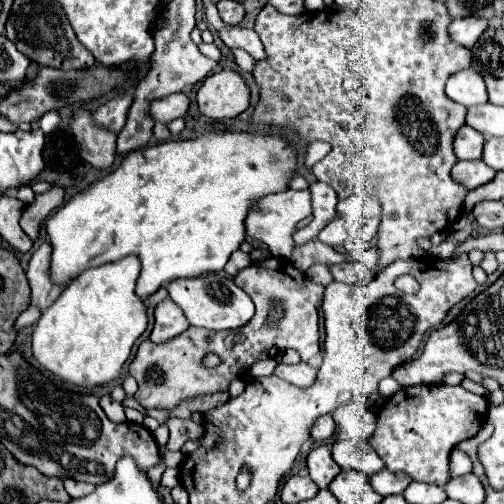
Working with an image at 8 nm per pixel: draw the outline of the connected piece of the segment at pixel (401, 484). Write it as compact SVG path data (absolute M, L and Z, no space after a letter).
M387 468L371 476L371 486L377 494L381 496L391 496L391 494L403 494L403 490L411 484L411 478L407 474L395 474L389 472Z

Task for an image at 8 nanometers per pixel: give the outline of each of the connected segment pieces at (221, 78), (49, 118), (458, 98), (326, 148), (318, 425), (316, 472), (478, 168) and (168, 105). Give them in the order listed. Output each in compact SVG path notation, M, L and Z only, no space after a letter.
M219 70L205 78L197 92L201 114L213 120L235 118L249 108L251 92L245 78L235 70Z
M49 112L49 114L45 114L45 116L39 120L39 128L41 128L45 134L51 134L53 128L59 126L59 122L61 122L59 114L57 114L57 112Z
M459 70L447 80L447 96L463 106L487 102L487 89L482 74L475 70Z
M315 140L315 142L311 142L311 146L309 146L309 152L307 152L305 166L307 166L307 168L311 168L315 162L319 162L321 158L325 158L329 152L331 152L331 144L329 144L329 142L321 142L321 140Z
M325 414L315 422L315 426L311 430L311 436L313 436L313 440L327 440L333 432L335 432L333 418L331 418L331 414Z
M319 446L319 448L315 448L315 450L309 452L309 456L307 456L307 468L309 468L311 480L319 488L327 488L331 484L331 480L341 472L341 468L331 458L331 452L329 452L327 446Z
M475 160L475 162L457 162L451 170L453 180L457 180L459 184L463 184L467 190L473 190L481 184L487 184L489 180L495 178L495 170L491 166L487 166L483 160Z
M179 92L179 94L153 100L153 104L149 106L149 114L155 122L167 124L175 118L181 118L187 112L187 108L189 108L189 98L183 92Z

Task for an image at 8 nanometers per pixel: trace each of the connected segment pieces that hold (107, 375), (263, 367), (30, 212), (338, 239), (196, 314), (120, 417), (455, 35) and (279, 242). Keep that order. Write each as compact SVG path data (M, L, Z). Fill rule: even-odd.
M125 256L105 266L81 272L59 298L43 310L33 330L33 354L65 382L93 388L107 384L121 374L121 366L131 354L135 340L147 328L147 310L135 294L141 262L137 256Z
M269 358L269 360L259 360L249 368L249 376L253 378L261 378L261 376L271 376L273 368L277 366L277 360Z
M51 186L47 192L37 194L35 200L23 208L20 226L31 240L37 240L41 224L63 204L63 198L65 190L61 186Z
M335 218L331 224L327 224L321 234L319 234L319 240L329 244L329 246L337 246L337 244L343 244L347 232L345 232L345 226L343 226L343 218Z
M205 274L197 278L179 278L169 282L167 286L169 298L183 310L185 318L191 326L197 328L209 328L209 330L235 330L247 324L255 312L253 302L249 296L235 286L233 278L227 278L223 274Z
M103 394L103 396L101 396L101 408L107 412L107 418L109 418L111 422L115 422L115 424L127 420L127 418L125 418L125 412L123 412L123 404L111 400L109 394Z
M467 16L467 18L455 18L449 26L449 36L465 46L465 48L471 48L479 36L483 34L483 30L487 28L487 22L483 18L477 18L477 16Z
M287 188L285 192L269 194L263 200L259 200L257 208L247 218L247 236L265 242L273 256L285 258L285 256L291 256L291 252L295 248L293 232L295 232L297 222L301 222L303 218L309 218L309 216L311 216L311 194L309 194L309 190Z

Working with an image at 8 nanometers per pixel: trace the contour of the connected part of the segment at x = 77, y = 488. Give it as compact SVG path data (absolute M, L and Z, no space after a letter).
M65 478L63 484L65 484L65 490L67 490L67 494L69 494L71 498L81 498L81 496L85 496L85 494L89 494L89 492L95 490L93 484L77 482L77 480L71 480L71 478Z

